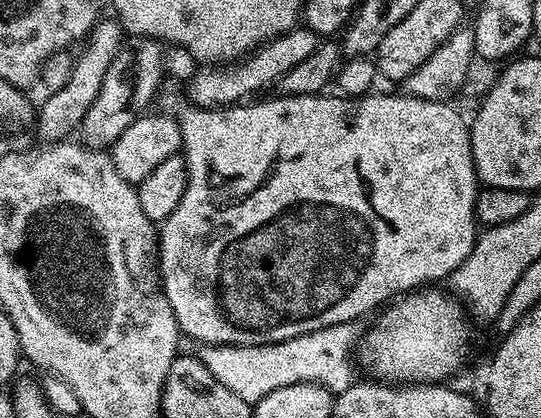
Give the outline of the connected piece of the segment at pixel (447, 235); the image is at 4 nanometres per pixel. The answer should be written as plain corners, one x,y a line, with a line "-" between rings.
321,93
318,95
281,95
277,94
276,99
264,99
261,103
256,101
244,101
239,105
229,105
227,107
198,107
195,105
184,105
178,114
180,132
183,135
184,145
182,154
184,165
188,172
188,180
182,193
182,201
178,201
178,209
170,213
163,223
158,227
158,246
160,249
160,282
164,284
166,301
170,301
170,309
174,309
174,317
181,332
192,339
197,339
200,345
211,345
214,347
253,347
254,345
266,345
267,343
281,343
290,341
302,333
311,331
324,331
330,325
339,323
351,323
360,321
363,315
368,315
372,310
383,308
393,297
399,297
405,293
411,293
425,285
436,285
439,279
447,280
470,257
470,249
474,249
478,234
478,224
476,222
476,193
478,190
478,180
476,178
476,166
472,160
472,133
466,119
463,119
458,112
452,108
451,102
426,101
413,95
397,93
397,95
376,95
369,93
359,97
345,97
339,93

